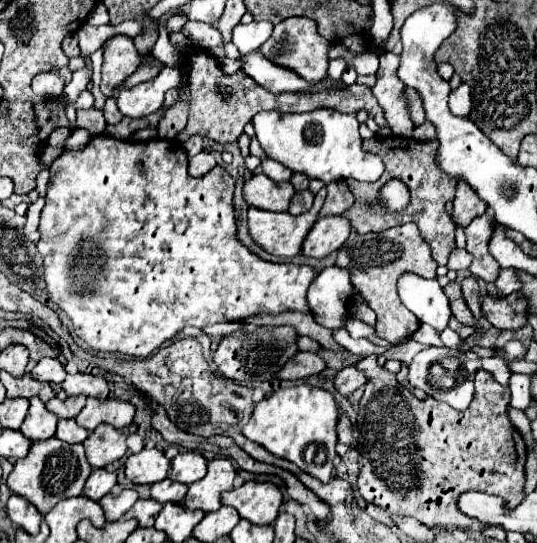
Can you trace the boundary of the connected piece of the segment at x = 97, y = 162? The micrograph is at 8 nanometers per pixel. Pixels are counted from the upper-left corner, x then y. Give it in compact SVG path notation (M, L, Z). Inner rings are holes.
M95 135L91 137L89 145L81 151L65 151L61 157L57 157L49 171L51 171L51 183L45 197L45 209L41 213L41 239L37 241L37 249L43 255L45 261L45 283L47 293L53 303L59 305L59 309L65 311L65 315L73 321L75 333L79 339L83 339L93 351L105 351L105 353L123 353L131 357L147 357L155 349L159 349L167 339L171 339L175 333L179 333L183 327L205 327L211 323L221 321L241 321L251 315L267 313L277 315L285 311L303 311L309 313L305 291L309 289L311 281L315 279L315 271L307 265L291 265L291 263L267 263L253 255L247 247L243 247L237 239L237 225L235 225L235 211L233 211L233 179L223 167L211 169L205 177L191 177L187 173L187 159L183 151L183 145L173 139L151 139L151 141L117 141L113 137Z

